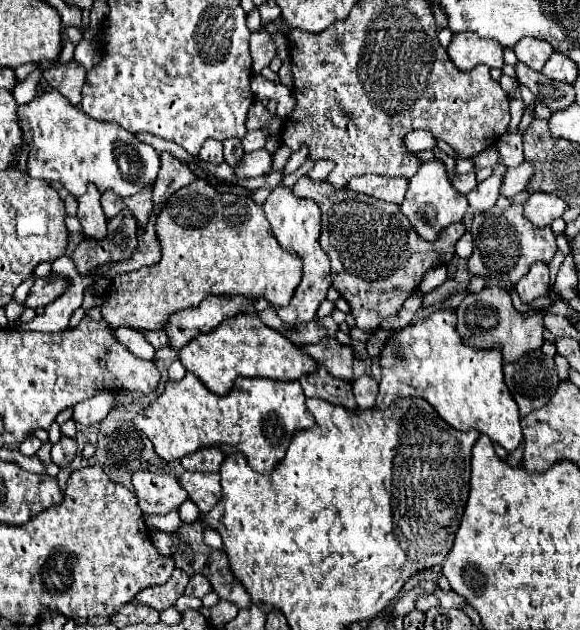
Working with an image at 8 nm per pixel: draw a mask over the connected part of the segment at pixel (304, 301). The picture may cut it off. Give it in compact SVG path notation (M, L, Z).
M278 185L270 191L270 197L264 203L264 213L272 225L272 231L278 239L278 243L288 249L294 251L302 257L304 263L304 275L302 275L302 283L296 289L296 295L292 299L292 303L288 307L278 307L278 315L284 323L306 323L312 321L316 317L316 309L318 305L326 299L326 291L332 285L330 281L330 259L326 257L326 253L320 249L318 245L318 237L320 237L320 207L310 201L310 199L298 199L292 189Z

